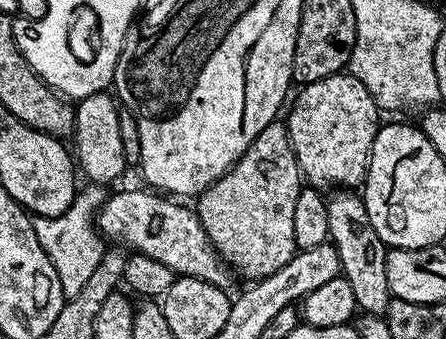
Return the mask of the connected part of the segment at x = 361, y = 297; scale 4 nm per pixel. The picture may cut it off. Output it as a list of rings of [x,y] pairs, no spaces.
[[[335,192],[327,198],[329,208],[329,239],[337,248],[337,256],[341,260],[341,274],[349,280],[349,288],[353,288],[355,305],[362,313],[386,315],[393,297],[389,288],[387,275],[388,247],[377,236],[377,228],[369,220],[369,212],[365,208],[362,197],[355,192]]]

